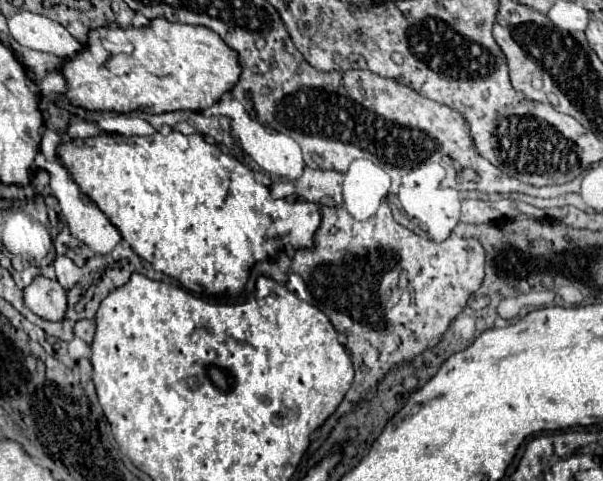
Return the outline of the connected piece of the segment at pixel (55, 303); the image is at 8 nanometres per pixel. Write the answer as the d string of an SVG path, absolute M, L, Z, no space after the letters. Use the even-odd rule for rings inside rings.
M37 277L23 289L25 305L47 321L61 321L67 313L67 291L47 277Z

